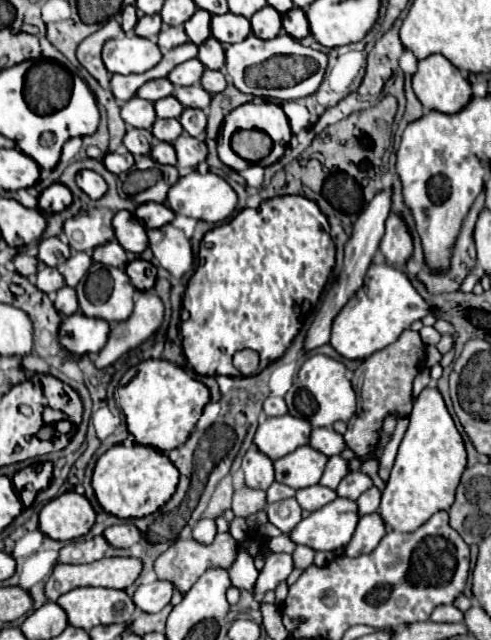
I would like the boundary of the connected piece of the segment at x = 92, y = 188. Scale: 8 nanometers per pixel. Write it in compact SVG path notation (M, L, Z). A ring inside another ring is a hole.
M83 169L79 171L77 175L77 185L83 193L87 193L91 199L101 199L107 191L107 183L103 181L101 175L97 175L95 171L89 171L89 169Z

